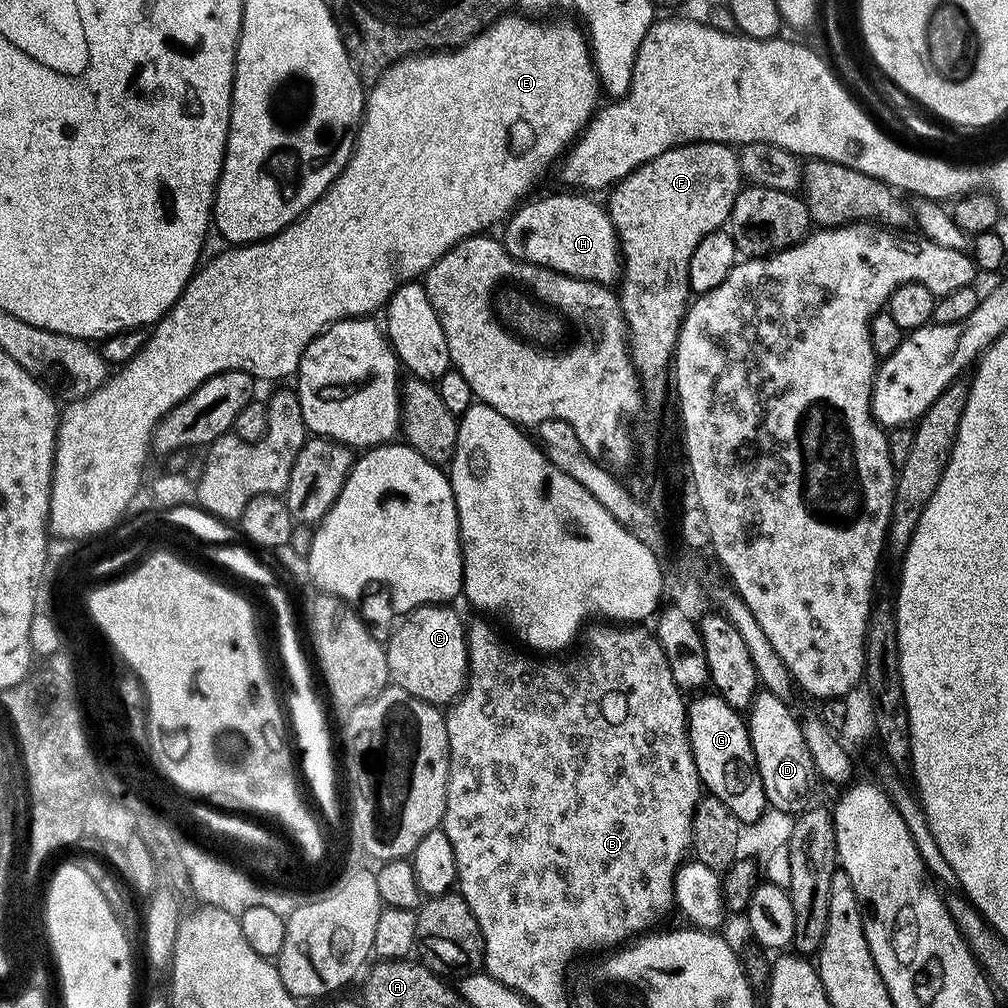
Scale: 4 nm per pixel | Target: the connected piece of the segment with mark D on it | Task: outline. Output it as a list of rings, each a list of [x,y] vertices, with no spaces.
[[[761,690],[746,713],[746,723],[769,805],[778,811],[799,814],[809,807],[818,777],[814,758],[810,758],[810,746],[806,746],[806,738],[802,734],[802,723],[798,716],[796,720],[788,707],[789,701]]]

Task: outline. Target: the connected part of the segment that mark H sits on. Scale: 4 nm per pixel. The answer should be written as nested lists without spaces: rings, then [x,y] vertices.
[[[576,190],[564,191],[568,192],[556,192],[553,196],[540,196],[537,200],[529,199],[521,203],[503,225],[504,248],[515,260],[521,260],[523,264],[537,264],[543,268],[558,270],[562,274],[570,274],[574,278],[593,280],[595,284],[615,285],[622,276],[620,237],[616,234],[616,227],[607,207],[601,201],[599,204],[598,201],[591,200],[588,197],[591,195],[581,194]]]

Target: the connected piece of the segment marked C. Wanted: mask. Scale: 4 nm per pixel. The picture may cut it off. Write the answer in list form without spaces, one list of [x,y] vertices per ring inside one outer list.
[[[447,603],[424,604],[422,607],[409,612],[392,630],[392,637],[386,640],[384,650],[391,683],[395,687],[406,690],[406,694],[414,694],[414,698],[425,700],[427,704],[437,706],[451,705],[463,692],[465,684],[468,683],[468,633],[466,631],[466,620],[463,620],[452,609],[452,606]]]

